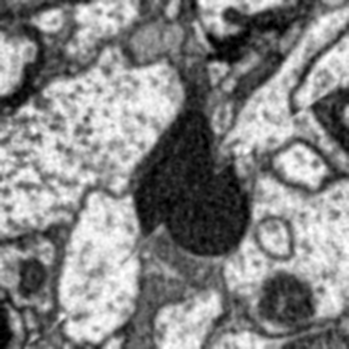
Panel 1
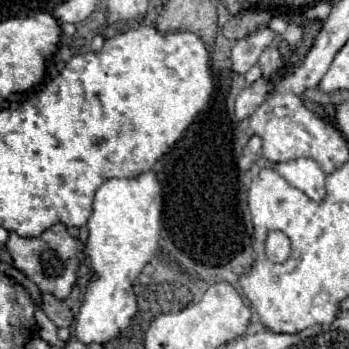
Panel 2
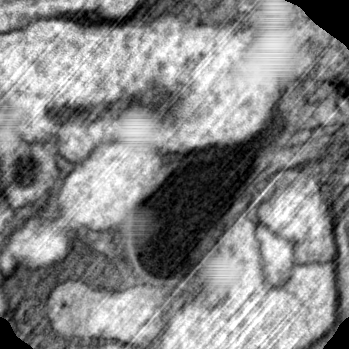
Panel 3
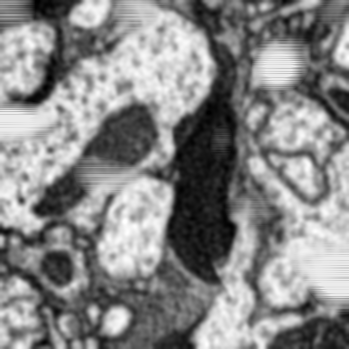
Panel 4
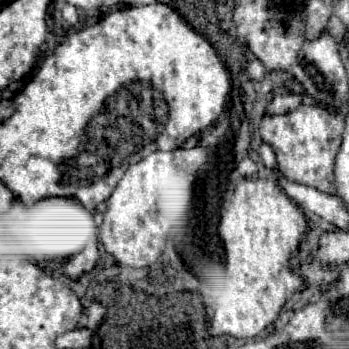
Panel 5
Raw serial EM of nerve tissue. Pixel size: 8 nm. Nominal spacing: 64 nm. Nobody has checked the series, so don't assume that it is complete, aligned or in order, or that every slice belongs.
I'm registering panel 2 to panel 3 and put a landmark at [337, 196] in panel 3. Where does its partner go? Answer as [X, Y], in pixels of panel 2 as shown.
[318, 95]

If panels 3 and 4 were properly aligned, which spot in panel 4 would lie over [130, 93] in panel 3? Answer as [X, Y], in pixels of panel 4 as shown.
[93, 146]

